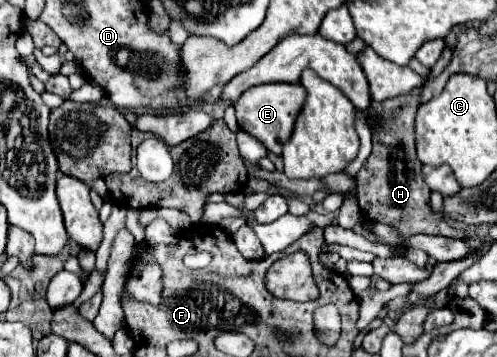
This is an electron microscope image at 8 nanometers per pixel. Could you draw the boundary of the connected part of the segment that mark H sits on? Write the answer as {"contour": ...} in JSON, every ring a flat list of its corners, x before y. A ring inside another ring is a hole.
{"contour":[[454,26,450,34,446,36,444,52,440,60,434,64,434,68,430,68,430,74,424,78,424,84,420,84,418,88,414,88,414,92,406,96,394,96,394,100,384,100,384,102,372,100,370,108,366,110,366,116,370,116,370,112,394,112,394,108,398,108,398,116,394,116,394,120,390,120,386,128,378,128,378,132,372,134,372,154,368,156,360,172,356,174,358,176,358,204,366,220,396,226,404,238,412,234,436,234,436,236,452,236,452,238,466,236,464,230,450,228,442,220,442,214,434,214,430,210,430,188,422,180,422,162,418,160,416,148,414,148,414,116,418,108,418,98,422,90,426,88,426,84,432,78,440,76,442,66,444,68,448,66,458,32,460,32,460,26]]}

